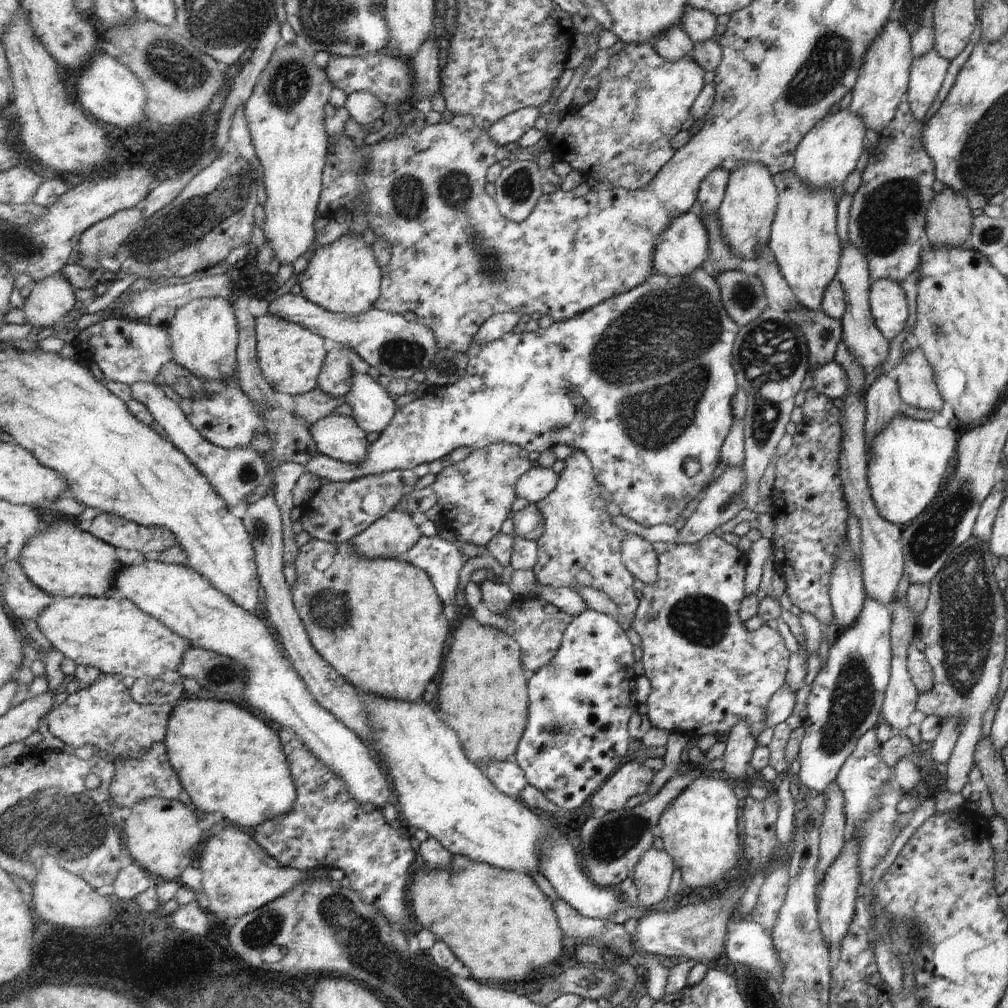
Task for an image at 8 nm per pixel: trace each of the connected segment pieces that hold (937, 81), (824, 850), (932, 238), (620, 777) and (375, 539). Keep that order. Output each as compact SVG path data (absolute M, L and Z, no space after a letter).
M933 49L924 56L914 58L909 73L906 102L915 120L925 120L928 110L943 86L948 68L949 62Z
M830 784L822 793L826 798L826 807L821 825L819 839L819 862L817 863L816 876L820 883L823 882L827 871L835 864L844 844L851 838L851 826L845 820L843 812L844 800L835 784Z
M945 188L942 192L936 193L933 202L929 205L926 214L926 235L932 247L937 248L948 247L961 248L969 240L971 229L973 226L973 214L969 208L967 201L953 192L950 188Z
M632 761L620 768L594 795L592 807L596 813L614 813L625 810L632 798L646 794L654 780L654 770Z
M394 510L352 540L355 552L368 559L398 559L423 538L412 514Z

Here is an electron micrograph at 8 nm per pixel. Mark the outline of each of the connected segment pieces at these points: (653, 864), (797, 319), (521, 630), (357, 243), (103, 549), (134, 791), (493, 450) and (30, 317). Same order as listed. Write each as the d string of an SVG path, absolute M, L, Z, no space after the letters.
M654 848L643 855L633 879L640 890L640 905L654 908L668 898L677 867L674 858L665 850Z
M796 307L789 312L794 325L806 337L810 351L810 368L814 371L835 361L835 353L843 339L843 327L821 311L810 311L805 307Z
M539 597L517 600L513 610L508 613L492 613L485 606L485 602L473 611L474 617L481 624L499 629L519 642L523 650L523 664L530 675L538 673L556 659L563 648L568 628L572 625L572 619L568 618L563 611L559 611L555 605L549 605L547 601Z
M354 227L331 245L318 248L308 268L299 276L302 294L338 315L359 316L371 312L383 296L385 271L366 240L353 234Z
M58 521L41 536L34 538L20 558L28 576L45 592L58 598L88 596L111 597L124 564L118 558L118 548L107 541L78 528L78 521Z
M166 742L154 744L150 751L146 751L138 758L128 758L128 760L118 758L115 763L117 773L115 783L112 784L112 796L119 806L133 809L136 804L152 798L179 801L184 792L183 782L170 761Z
M496 444L475 451L467 460L444 467L438 480L431 487L439 497L439 505L443 508L446 528L459 534L460 541L488 547L501 533L504 522L512 518L514 506L518 502L519 481L534 469L534 462L526 449L519 445Z
M58 274L36 283L24 302L26 323L33 327L58 327L76 308L76 288L67 277Z

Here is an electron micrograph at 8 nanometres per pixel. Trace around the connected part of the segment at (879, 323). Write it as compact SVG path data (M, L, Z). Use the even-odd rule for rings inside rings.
M876 280L870 284L869 304L874 325L890 343L906 328L910 316L905 291L895 281Z

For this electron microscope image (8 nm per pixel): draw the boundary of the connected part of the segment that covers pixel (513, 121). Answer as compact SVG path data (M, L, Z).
M525 108L500 120L490 132L498 145L508 146L510 143L518 143L526 132L538 124L540 116L542 116L540 108Z

